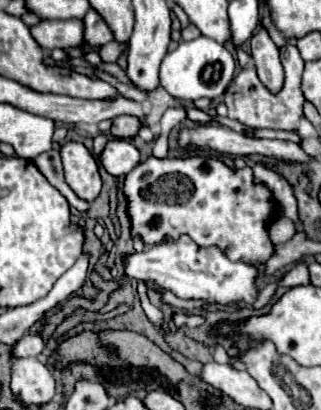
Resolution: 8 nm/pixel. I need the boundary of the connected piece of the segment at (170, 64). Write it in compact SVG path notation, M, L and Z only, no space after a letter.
M200 35L194 41L182 41L174 51L166 53L160 65L160 85L172 97L182 101L194 101L200 97L216 99L226 91L228 83L234 77L234 69L236 69L236 59L228 51L228 47Z

